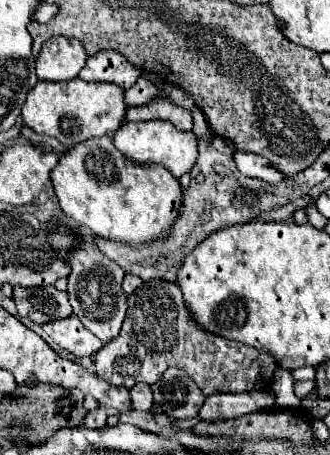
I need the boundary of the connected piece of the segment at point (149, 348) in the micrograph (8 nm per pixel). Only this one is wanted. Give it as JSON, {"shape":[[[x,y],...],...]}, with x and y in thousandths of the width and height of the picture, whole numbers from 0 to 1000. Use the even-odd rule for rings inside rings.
{"shape":[[[439,620],[385,655],[385,673],[361,738],[288,774],[288,822],[300,831],[391,857],[421,840],[482,840],[506,809],[548,809],[597,840],[621,870],[779,857],[827,835],[839,800],[821,778],[603,725],[579,708],[579,690],[567,690],[530,620]]]}

